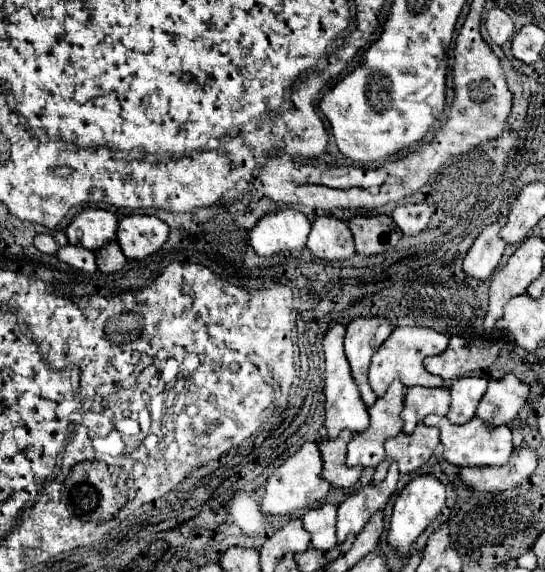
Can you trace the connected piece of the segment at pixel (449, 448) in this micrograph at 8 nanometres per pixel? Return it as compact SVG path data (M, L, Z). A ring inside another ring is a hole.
M428 415L424 425L440 429L440 441L444 445L444 459L456 467L496 467L506 465L512 457L512 433L508 427L496 427L490 431L484 421L474 417L464 425L452 425L446 417Z

